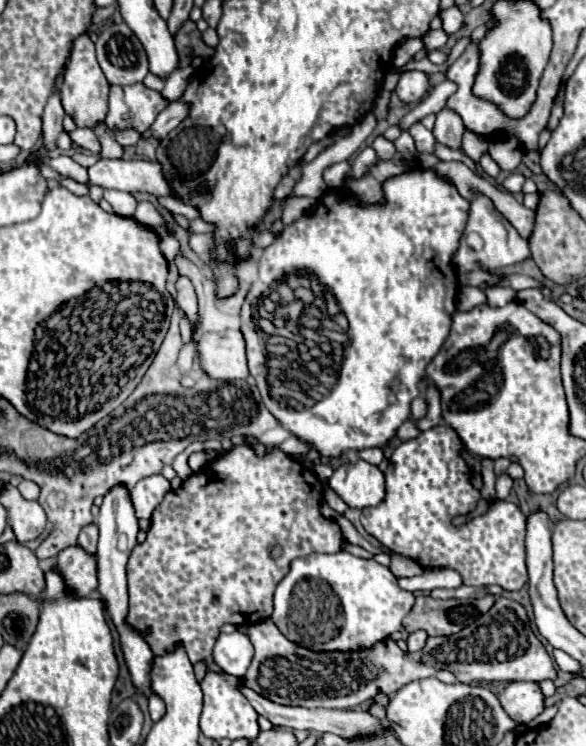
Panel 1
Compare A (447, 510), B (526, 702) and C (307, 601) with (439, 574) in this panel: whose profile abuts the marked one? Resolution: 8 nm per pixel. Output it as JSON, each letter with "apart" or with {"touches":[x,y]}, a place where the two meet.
{"A":{"touches":[448,568]},"B":"apart","C":{"touches":[403,588]}}

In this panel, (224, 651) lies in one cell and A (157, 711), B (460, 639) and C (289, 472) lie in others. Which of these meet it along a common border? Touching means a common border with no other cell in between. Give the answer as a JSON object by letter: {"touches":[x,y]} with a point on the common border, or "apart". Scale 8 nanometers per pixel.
{"A":"apart","B":{"touches":[253,654]},"C":{"touches":[213,646]}}

